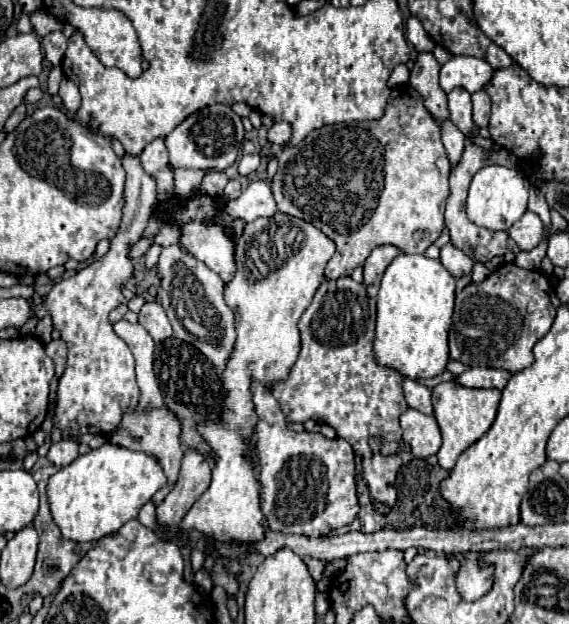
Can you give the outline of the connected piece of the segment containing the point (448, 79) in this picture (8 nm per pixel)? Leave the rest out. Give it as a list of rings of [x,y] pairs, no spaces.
[[[454,56],[440,68],[440,86],[446,94],[454,88],[464,88],[474,94],[484,88],[492,74],[494,68],[482,58]]]

